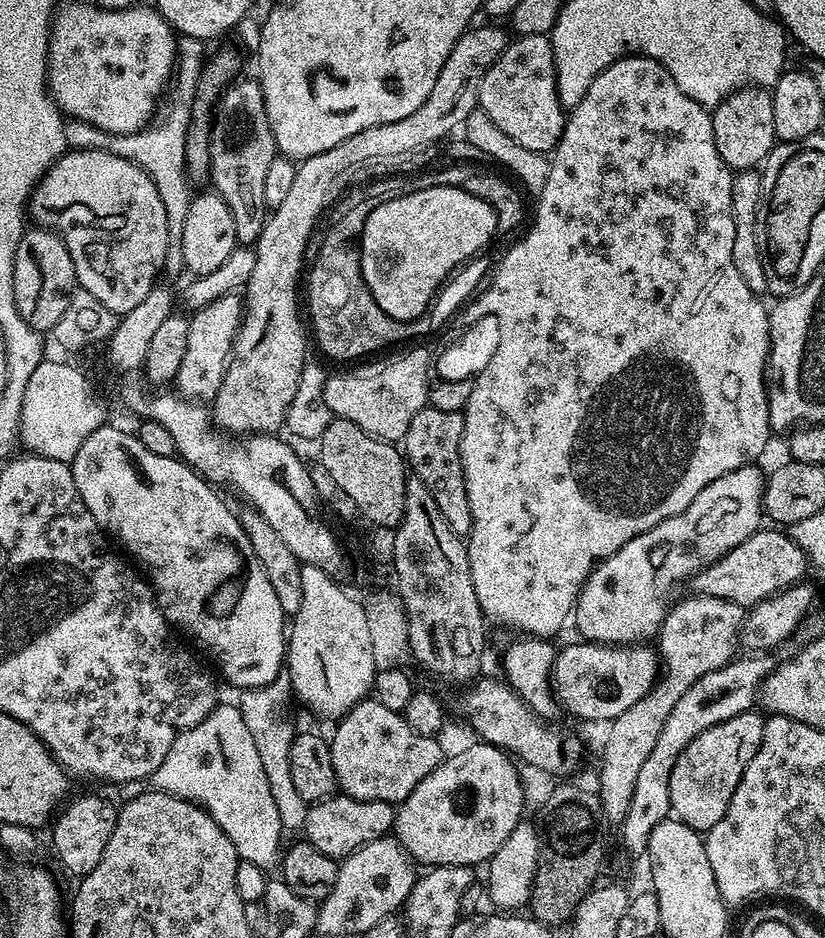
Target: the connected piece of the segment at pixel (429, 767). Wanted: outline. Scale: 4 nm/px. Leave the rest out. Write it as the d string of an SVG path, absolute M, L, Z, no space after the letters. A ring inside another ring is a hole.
M374 698L361 700L347 714L339 717L337 724L340 725L337 726L336 733L330 736L330 758L333 760L336 788L350 798L399 806L412 793L414 786L418 786L418 782L422 782L426 774L433 772L446 756L446 752L440 749L441 741L437 737L410 730L401 713L386 710L386 706L382 706L382 702Z

